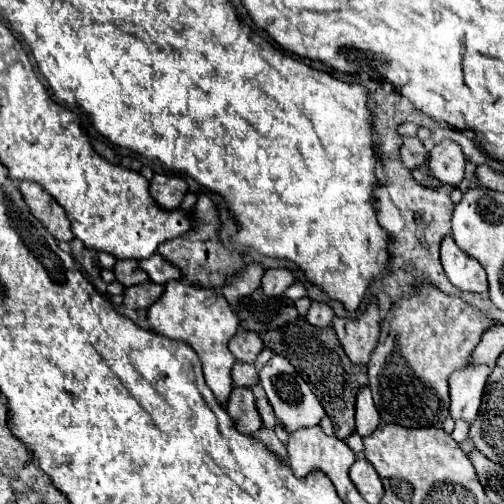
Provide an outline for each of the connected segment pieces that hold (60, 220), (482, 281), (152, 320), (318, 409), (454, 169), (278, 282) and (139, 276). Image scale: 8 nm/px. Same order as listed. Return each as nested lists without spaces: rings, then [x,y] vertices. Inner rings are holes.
[[[20,182],[20,192],[30,208],[30,212],[40,220],[40,224],[58,240],[70,242],[74,238],[70,230],[70,220],[64,212],[64,208],[50,196],[46,194],[38,184],[34,182]]]
[[[446,236],[442,240],[442,266],[448,276],[448,280],[466,292],[488,292],[488,280],[484,268],[478,264],[478,260],[472,260],[464,250],[456,246],[452,236]]]
[[[172,280],[164,286],[160,300],[148,308],[148,324],[158,334],[164,334],[172,340],[184,340],[196,350],[202,360],[208,388],[214,392],[216,400],[226,406],[232,392],[232,366],[236,362],[228,350],[228,342],[238,330],[238,316],[224,296],[214,288],[198,288],[182,280]]]
[[[276,354],[270,358],[270,362],[260,370],[260,384],[286,432],[294,432],[304,426],[316,426],[326,416],[324,406],[316,400],[316,394],[310,390],[310,386],[300,378],[300,374],[284,356]]]
[[[442,140],[428,152],[428,176],[436,178],[442,184],[458,186],[464,178],[466,156],[460,146],[452,140]]]
[[[272,268],[266,270],[262,278],[262,290],[268,296],[282,296],[288,286],[294,284],[294,274],[288,268]]]
[[[118,260],[114,266],[114,274],[116,274],[116,280],[122,282],[124,286],[142,284],[148,280],[148,274],[140,268],[138,260]]]

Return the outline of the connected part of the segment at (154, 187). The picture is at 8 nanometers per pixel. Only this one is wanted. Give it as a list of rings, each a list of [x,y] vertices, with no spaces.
[[[154,174],[154,178],[150,180],[150,194],[162,208],[178,208],[186,192],[188,184],[178,176]]]

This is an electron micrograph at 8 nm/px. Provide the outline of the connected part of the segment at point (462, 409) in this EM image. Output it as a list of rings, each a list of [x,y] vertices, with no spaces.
[[[472,360],[452,372],[450,376],[450,416],[454,420],[466,420],[468,424],[474,422],[478,416],[478,408],[482,402],[482,392],[486,386],[486,378],[490,376],[492,366],[488,364],[474,364]]]

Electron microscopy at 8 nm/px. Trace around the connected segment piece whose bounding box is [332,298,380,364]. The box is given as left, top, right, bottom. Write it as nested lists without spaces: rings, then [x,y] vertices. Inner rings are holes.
[[[370,298],[370,304],[358,318],[338,318],[334,316],[332,326],[336,336],[348,354],[348,358],[356,364],[368,364],[370,354],[376,348],[376,340],[380,334],[380,314],[378,300]]]

